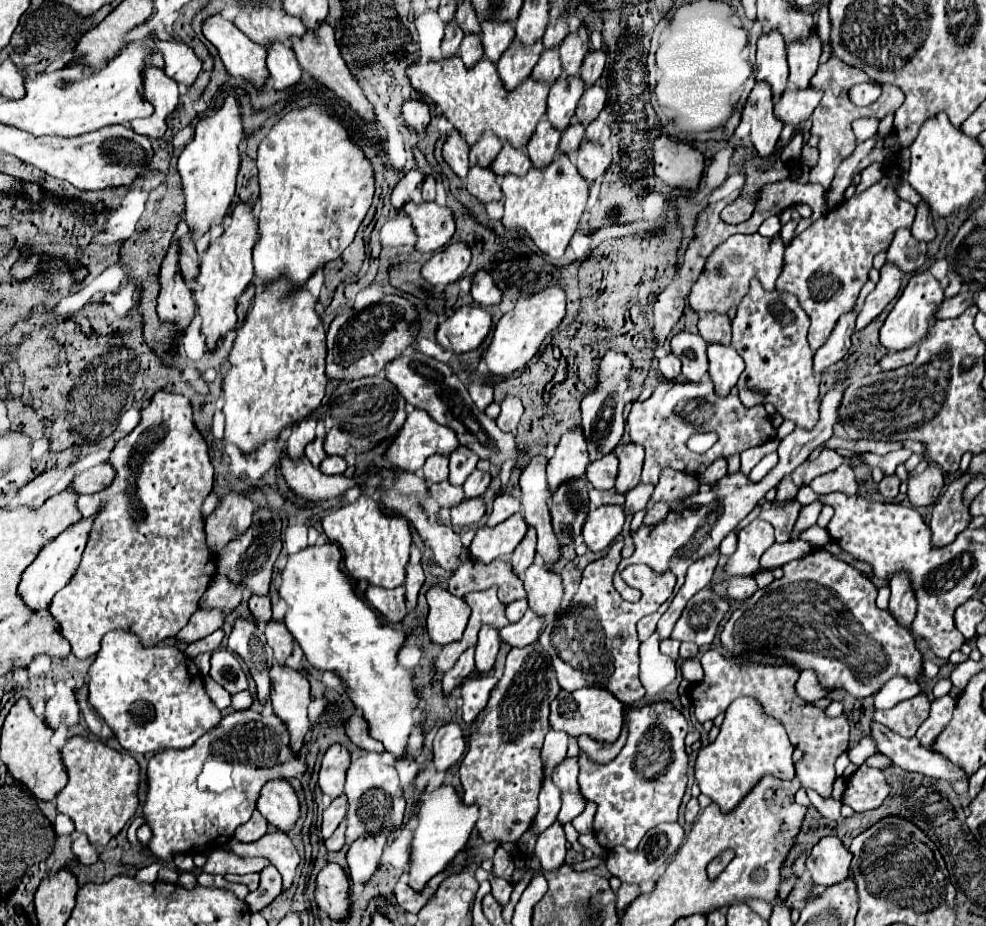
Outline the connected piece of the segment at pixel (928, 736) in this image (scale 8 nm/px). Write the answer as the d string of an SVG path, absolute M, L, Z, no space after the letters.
M950 695L938 697L932 701L932 709L930 709L930 717L922 723L922 727L918 729L918 739L922 739L922 743L926 743L926 747L932 747L934 735L940 735L940 731L946 727L950 715L954 709L954 699Z

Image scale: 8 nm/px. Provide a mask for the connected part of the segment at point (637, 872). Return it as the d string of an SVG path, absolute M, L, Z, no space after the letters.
M662 823L662 825L658 825L658 827L654 827L652 831L646 833L646 837L640 841L636 851L628 851L626 847L612 849L608 853L606 867L622 883L650 881L650 879L656 877L656 873L660 873L674 859L678 847L682 847L682 843L684 843L684 829L682 829L682 825L678 825L678 823Z

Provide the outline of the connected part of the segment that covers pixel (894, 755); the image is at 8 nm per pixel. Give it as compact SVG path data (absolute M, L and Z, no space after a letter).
M878 723L872 725L874 739L878 739L878 749L882 755L890 757L894 765L902 767L904 771L922 773L932 779L944 779L944 781L962 781L968 779L966 771L952 763L950 759L942 755L934 755L928 751L916 737L902 737L898 733L892 733L886 727L878 727Z

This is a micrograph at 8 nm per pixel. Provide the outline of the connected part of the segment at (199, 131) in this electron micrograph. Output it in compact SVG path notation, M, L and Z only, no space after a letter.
M230 93L224 97L222 107L212 117L204 117L198 121L194 139L184 147L182 155L178 157L178 171L182 175L182 187L186 195L184 219L188 221L194 239L204 235L212 223L222 223L232 203L236 175L240 167L242 137L244 137L242 109L238 103L238 95Z

